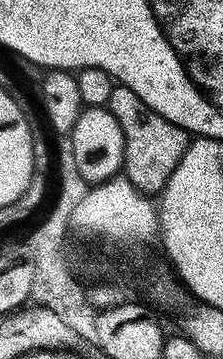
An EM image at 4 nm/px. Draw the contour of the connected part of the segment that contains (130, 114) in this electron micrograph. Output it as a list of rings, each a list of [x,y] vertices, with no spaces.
[[[115,84],[108,108],[112,115],[116,115],[116,119],[126,131],[126,150],[124,151],[126,180],[142,193],[161,194],[172,171],[176,171],[180,163],[182,151],[189,147],[191,138],[184,135],[183,130],[178,126],[171,125],[169,121],[153,113],[131,89],[123,85]]]

